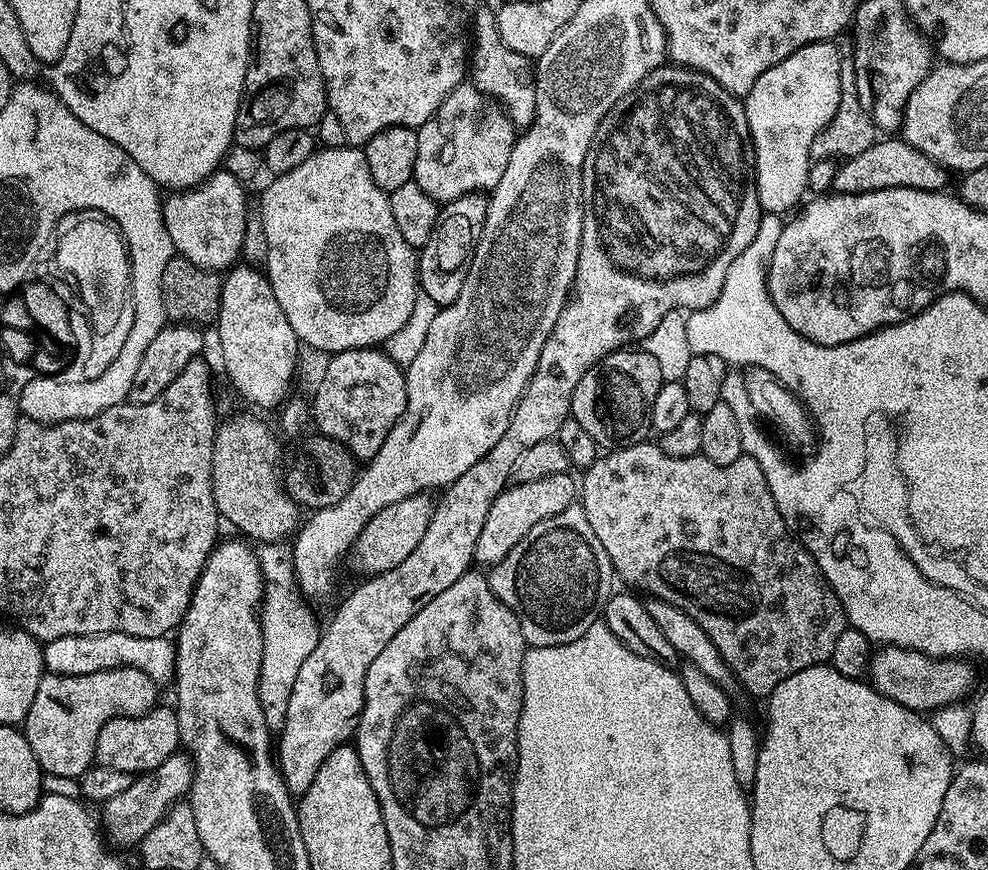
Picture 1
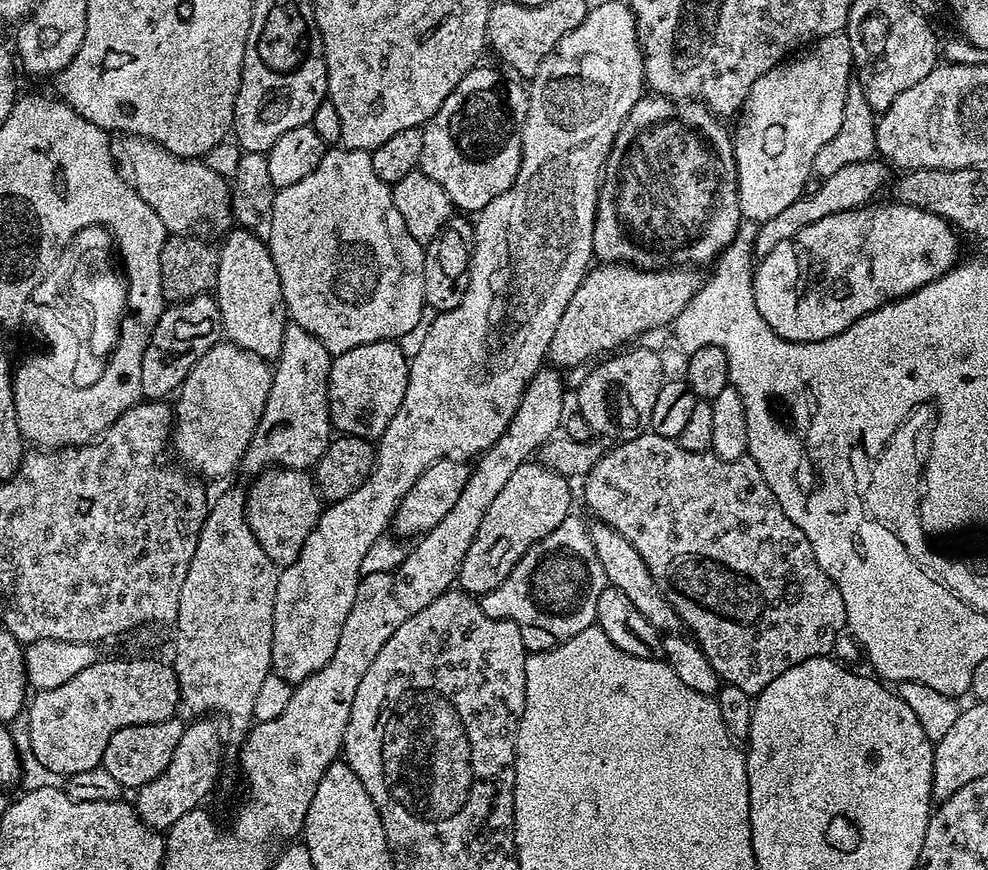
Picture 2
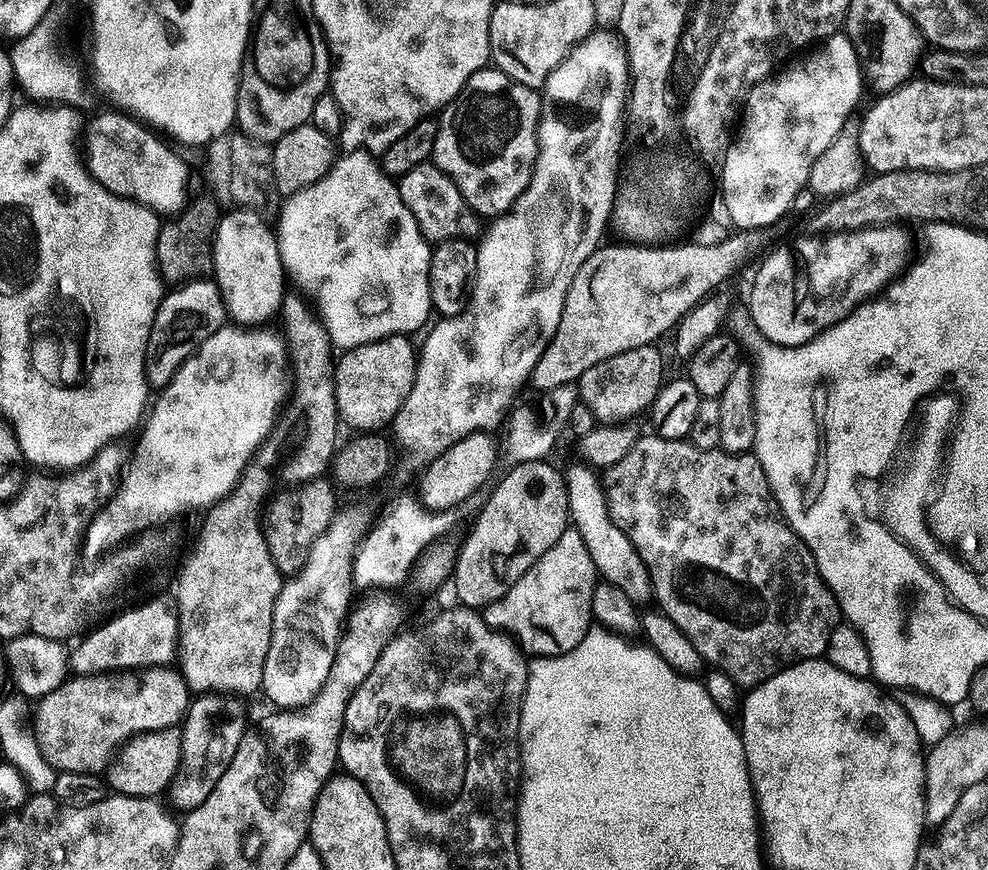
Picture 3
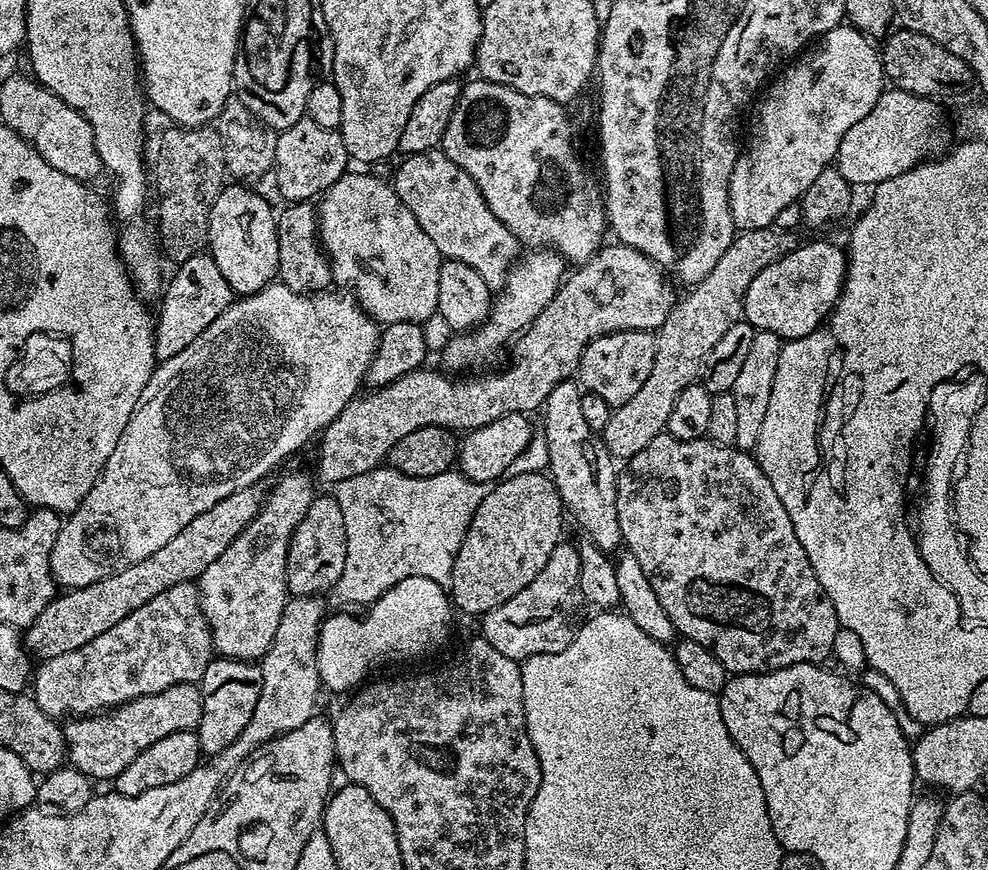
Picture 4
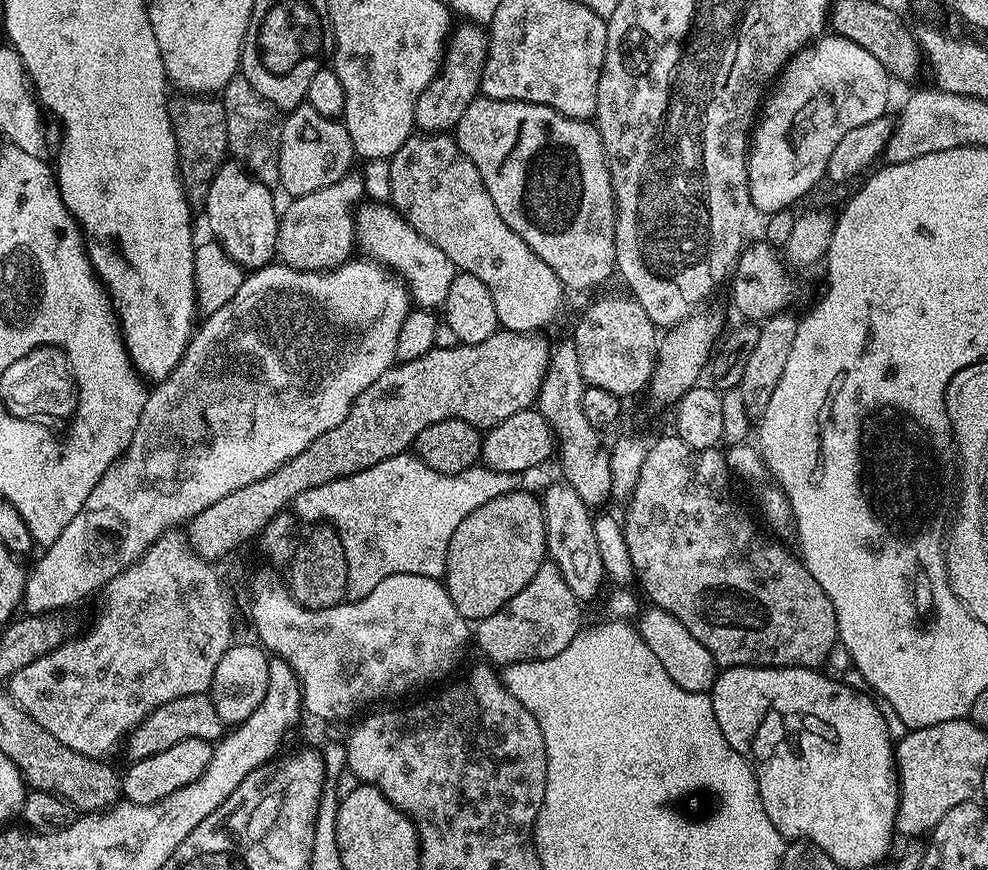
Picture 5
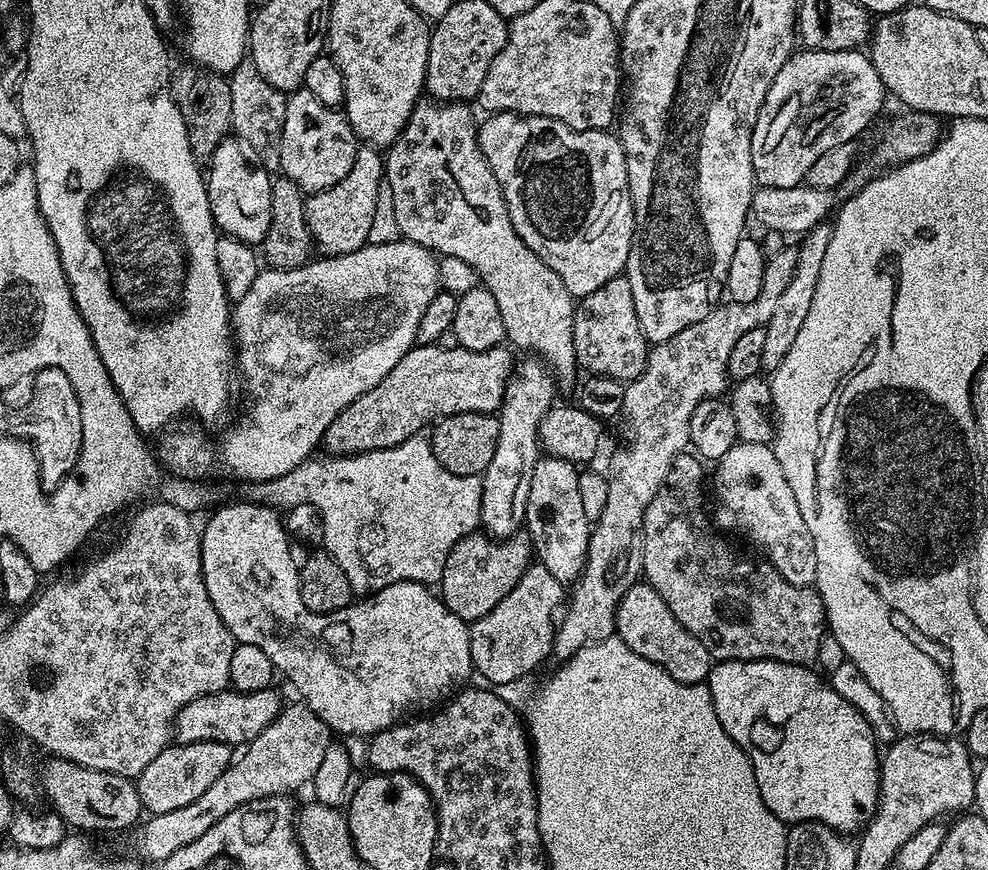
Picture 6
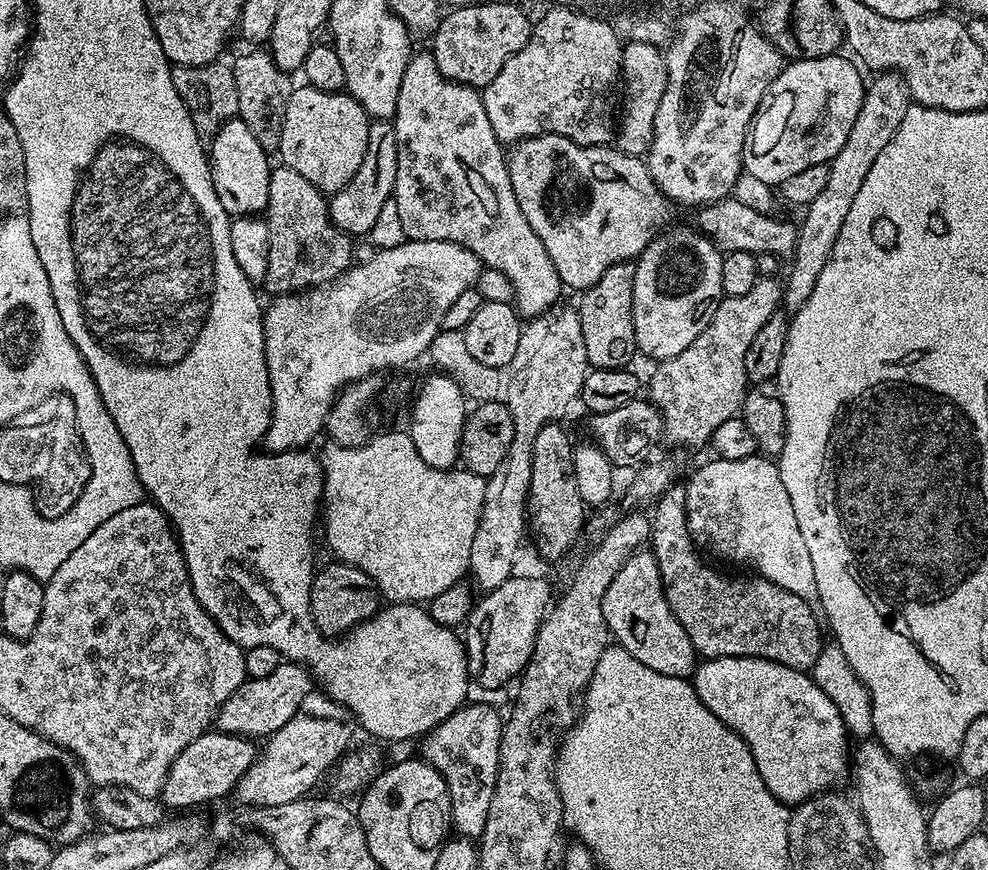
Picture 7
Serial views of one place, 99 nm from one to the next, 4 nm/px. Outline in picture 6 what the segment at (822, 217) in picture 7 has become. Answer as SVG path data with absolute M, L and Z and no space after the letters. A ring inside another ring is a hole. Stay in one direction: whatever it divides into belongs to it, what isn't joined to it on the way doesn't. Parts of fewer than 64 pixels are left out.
M825 222L814 226L805 232L796 248L796 265L794 266L794 278L790 278L790 286L786 286L785 292L774 309L774 315L763 329L766 334L762 342L762 358L760 367L765 373L775 372L777 366L790 354L790 346L794 343L794 337L798 335L798 329L802 327L802 321L806 319L806 313L810 311L810 305L814 299L814 289L818 287L818 274L822 274L822 261L826 255L826 249L830 246L832 237L832 224Z

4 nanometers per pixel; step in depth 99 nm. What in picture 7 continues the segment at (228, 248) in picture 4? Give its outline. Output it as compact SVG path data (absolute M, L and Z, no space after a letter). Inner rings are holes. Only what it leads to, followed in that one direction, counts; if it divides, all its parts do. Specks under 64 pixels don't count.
M239 118L226 120L218 130L218 134L210 141L208 163L212 169L214 194L218 194L218 202L222 202L222 210L228 212L229 217L260 214L267 209L270 198L270 174L273 165L268 164L269 153L254 138L250 126Z

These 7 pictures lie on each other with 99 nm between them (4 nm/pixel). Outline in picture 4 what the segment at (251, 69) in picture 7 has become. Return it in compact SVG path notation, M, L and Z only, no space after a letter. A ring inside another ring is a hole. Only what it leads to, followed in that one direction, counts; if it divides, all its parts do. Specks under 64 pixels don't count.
M230 98L222 106L217 114L215 123L222 138L222 150L224 151L224 166L227 175L233 181L239 182L244 187L254 190L268 204L279 205L283 196L278 190L277 178L275 175L277 158L277 133L262 123L242 102Z

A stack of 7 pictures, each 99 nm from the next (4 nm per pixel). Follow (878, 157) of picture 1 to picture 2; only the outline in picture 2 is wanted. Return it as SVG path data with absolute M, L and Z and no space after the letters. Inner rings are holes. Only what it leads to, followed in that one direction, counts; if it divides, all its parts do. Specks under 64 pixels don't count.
M873 158L862 162L850 162L850 166L842 166L842 170L838 170L837 173L823 177L816 189L813 187L807 194L799 196L797 200L790 202L790 206L786 206L786 210L774 214L774 218L763 221L756 228L755 251L760 256L765 256L770 254L770 250L774 250L774 246L778 246L778 242L794 238L798 230L818 222L818 218L865 207L873 199L871 196L887 182L888 171L889 165L883 159Z

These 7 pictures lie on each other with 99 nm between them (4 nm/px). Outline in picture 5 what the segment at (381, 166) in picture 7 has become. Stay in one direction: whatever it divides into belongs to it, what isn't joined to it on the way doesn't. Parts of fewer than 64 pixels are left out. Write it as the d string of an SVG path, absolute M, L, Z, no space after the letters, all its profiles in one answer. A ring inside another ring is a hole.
M353 170L338 178L338 182L314 190L314 194L289 199L288 209L285 212L283 209L278 216L276 256L279 263L303 272L328 272L347 264L357 247L356 210L365 196L361 173Z

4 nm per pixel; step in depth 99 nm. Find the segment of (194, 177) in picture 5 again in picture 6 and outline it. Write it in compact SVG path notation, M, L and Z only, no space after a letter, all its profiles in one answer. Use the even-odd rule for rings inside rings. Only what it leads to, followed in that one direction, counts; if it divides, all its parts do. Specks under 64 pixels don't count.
M191 62L185 65L185 68L177 67L172 73L172 97L186 122L190 150L197 160L207 162L211 160L214 150L218 150L220 143L229 139L232 132L228 76Z

